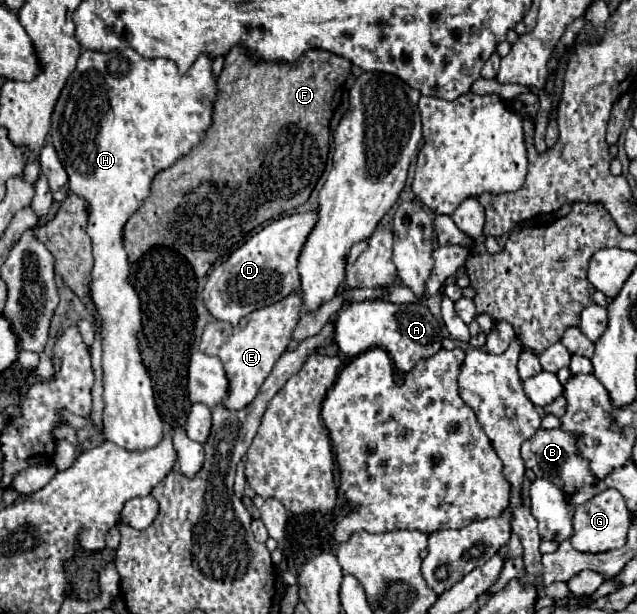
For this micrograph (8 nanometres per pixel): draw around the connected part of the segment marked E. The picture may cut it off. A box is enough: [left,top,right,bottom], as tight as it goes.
[200,292,302,410]

